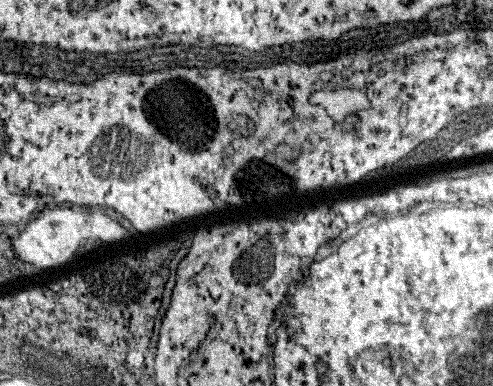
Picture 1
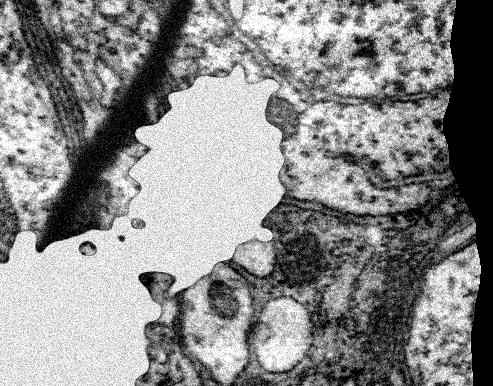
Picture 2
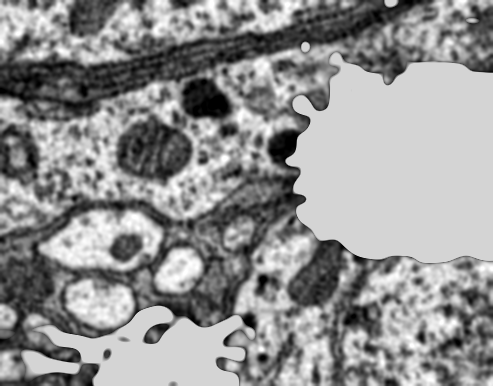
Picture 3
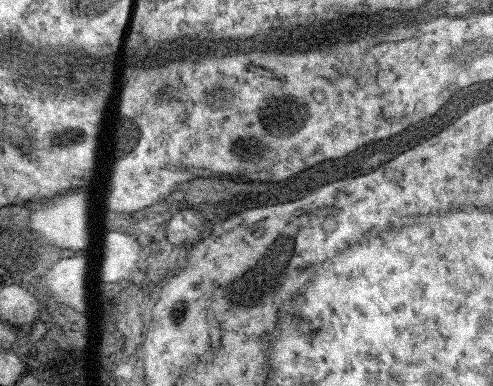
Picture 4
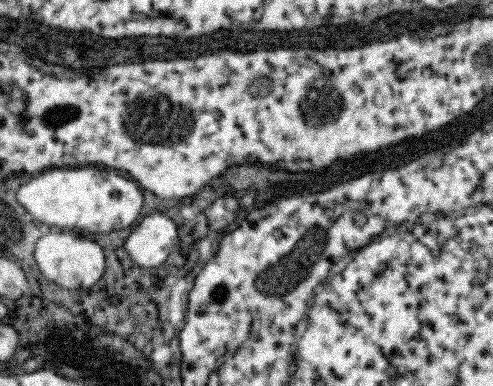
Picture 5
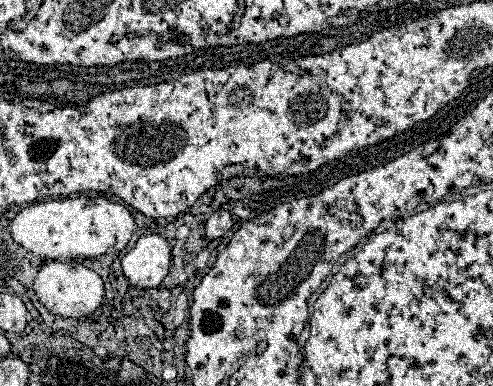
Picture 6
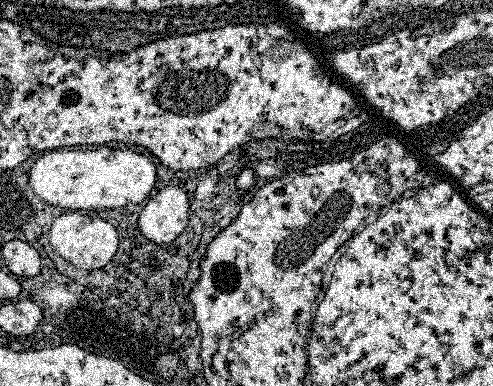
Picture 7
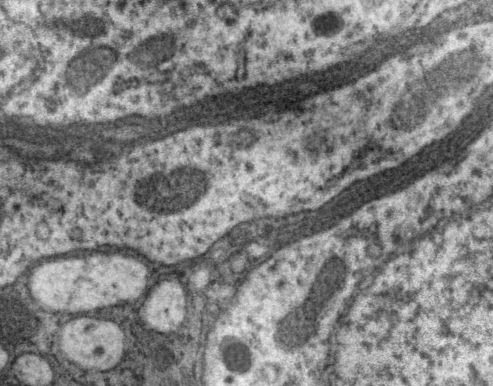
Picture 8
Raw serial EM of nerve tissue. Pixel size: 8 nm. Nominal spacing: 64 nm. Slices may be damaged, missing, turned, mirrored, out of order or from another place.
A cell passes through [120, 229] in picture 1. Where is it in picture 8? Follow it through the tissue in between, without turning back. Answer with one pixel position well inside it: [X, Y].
[75, 286]

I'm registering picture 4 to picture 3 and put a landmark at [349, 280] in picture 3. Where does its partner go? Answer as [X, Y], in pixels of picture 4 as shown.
[297, 289]

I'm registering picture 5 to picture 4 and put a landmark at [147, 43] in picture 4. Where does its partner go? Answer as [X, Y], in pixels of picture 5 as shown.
[191, 28]

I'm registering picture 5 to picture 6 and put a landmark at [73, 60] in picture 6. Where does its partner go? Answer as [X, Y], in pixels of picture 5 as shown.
[93, 33]

